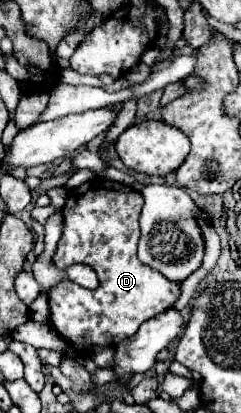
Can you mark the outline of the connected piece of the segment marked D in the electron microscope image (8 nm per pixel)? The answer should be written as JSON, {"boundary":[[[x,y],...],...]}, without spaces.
{"boundary":[[[101,177],[73,189],[65,201],[61,211],[65,227],[53,263],[61,271],[73,263],[85,263],[99,275],[99,287],[93,291],[69,279],[49,289],[49,325],[79,357],[87,357],[87,351],[95,347],[117,347],[123,339],[133,337],[143,321],[171,309],[181,295],[181,281],[169,281],[137,259],[141,207],[139,191]]]}

